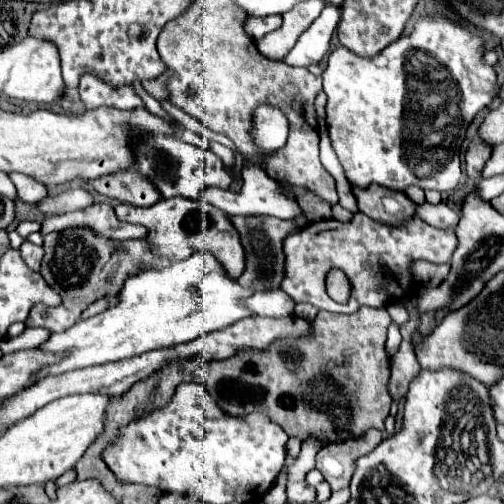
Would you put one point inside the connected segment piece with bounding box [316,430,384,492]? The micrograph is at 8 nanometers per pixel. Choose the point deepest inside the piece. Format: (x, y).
(336, 461)

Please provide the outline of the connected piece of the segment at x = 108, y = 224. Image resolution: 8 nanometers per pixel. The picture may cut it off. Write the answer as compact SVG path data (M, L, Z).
M94 204L90 208L70 212L70 214L58 214L48 216L42 222L42 234L50 234L56 230L66 230L74 226L88 226L96 230L100 236L110 240L128 240L128 238L146 238L144 226L126 224L116 218L114 208L110 204Z

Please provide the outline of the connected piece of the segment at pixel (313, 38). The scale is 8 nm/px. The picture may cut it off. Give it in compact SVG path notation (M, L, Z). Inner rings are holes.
M328 4L326 10L322 10L322 14L302 33L294 48L284 58L284 62L292 66L310 66L320 62L324 54L328 54L330 38L334 34L334 28L338 26L338 20L338 8ZM308 54L312 56L312 62L308 62Z

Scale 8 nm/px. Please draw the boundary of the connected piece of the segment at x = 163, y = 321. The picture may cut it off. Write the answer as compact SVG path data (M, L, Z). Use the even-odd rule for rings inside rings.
M196 252L164 270L142 272L126 280L116 306L110 306L88 320L76 322L66 332L52 334L52 338L40 348L50 352L70 350L70 354L62 362L40 370L36 378L116 362L134 354L144 354L148 350L184 344L214 330L224 330L242 318L254 316L244 306L244 300L252 294L254 290L240 286L238 280L232 280L226 274L226 270L210 252Z

